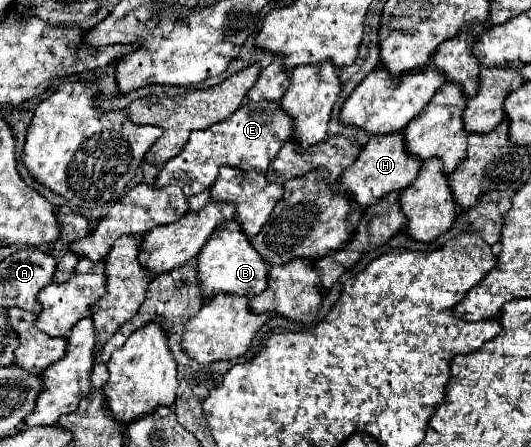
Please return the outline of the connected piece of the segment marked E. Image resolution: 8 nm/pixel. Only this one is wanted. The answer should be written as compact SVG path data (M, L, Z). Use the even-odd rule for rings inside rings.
M259 101L259 103L243 103L229 119L211 125L203 131L193 131L187 145L179 155L169 159L155 177L155 187L161 189L165 185L177 185L183 189L183 195L189 199L207 187L219 175L219 167L235 167L239 171L259 171L265 173L269 163L279 153L281 145L291 139L293 123L291 117L281 109L277 101Z

